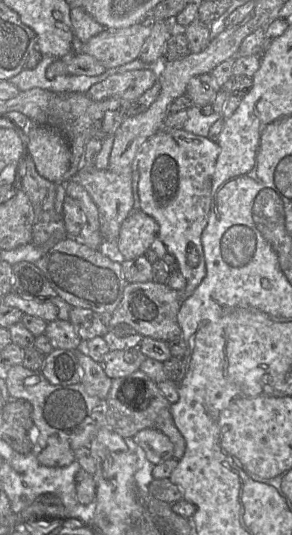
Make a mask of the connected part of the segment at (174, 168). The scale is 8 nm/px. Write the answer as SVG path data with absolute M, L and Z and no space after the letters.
M184 129L175 131L158 130L139 148L134 159L134 168L139 172L138 192L140 210L153 217L158 225L158 238L166 246L167 252L178 261L179 271L186 279L182 298L190 297L206 275L206 263L201 236L209 219L213 175L219 155L219 146L207 137L195 135Z

